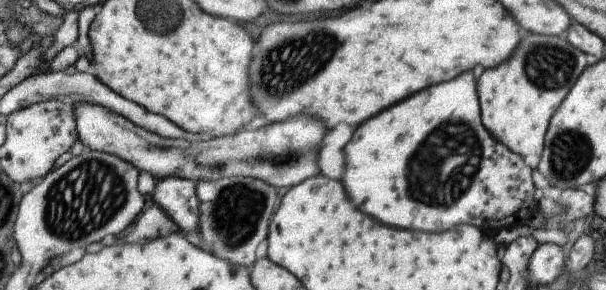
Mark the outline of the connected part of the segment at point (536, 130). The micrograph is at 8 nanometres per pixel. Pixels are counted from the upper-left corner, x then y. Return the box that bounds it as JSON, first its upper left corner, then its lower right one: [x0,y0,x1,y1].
[477,31,586,158]

